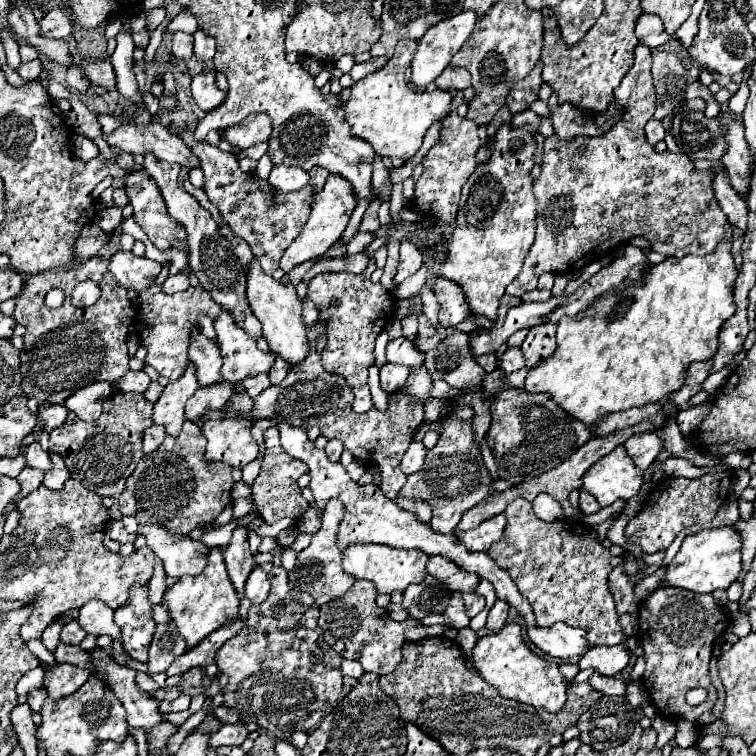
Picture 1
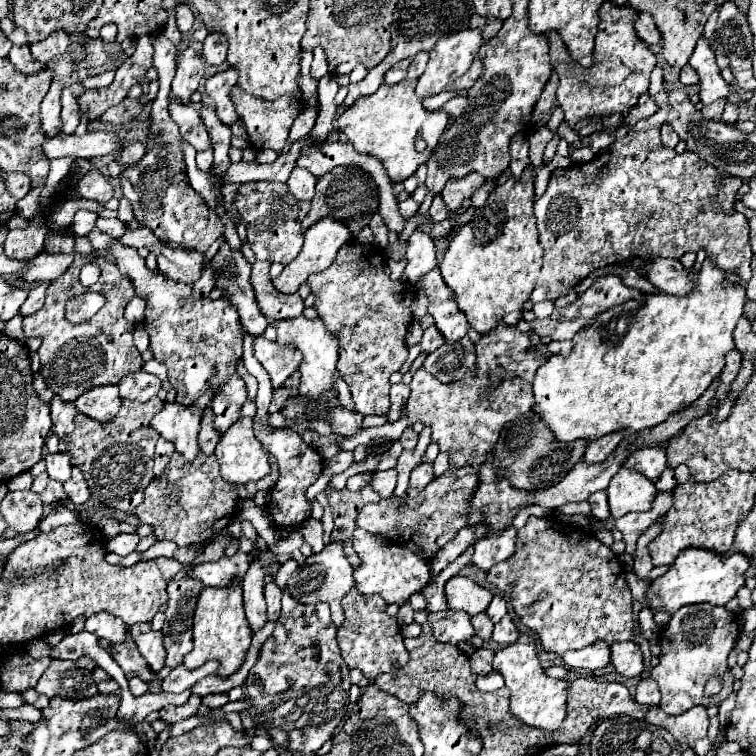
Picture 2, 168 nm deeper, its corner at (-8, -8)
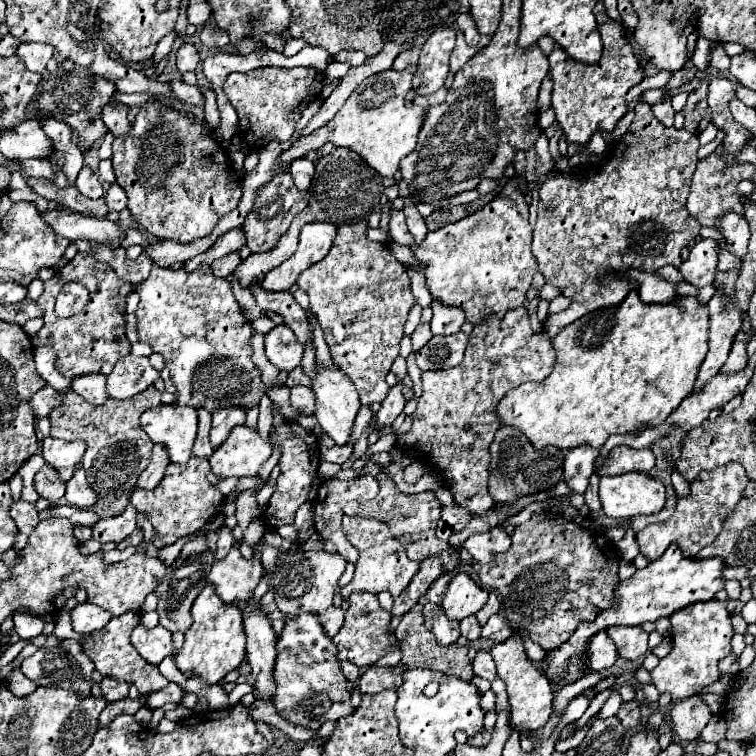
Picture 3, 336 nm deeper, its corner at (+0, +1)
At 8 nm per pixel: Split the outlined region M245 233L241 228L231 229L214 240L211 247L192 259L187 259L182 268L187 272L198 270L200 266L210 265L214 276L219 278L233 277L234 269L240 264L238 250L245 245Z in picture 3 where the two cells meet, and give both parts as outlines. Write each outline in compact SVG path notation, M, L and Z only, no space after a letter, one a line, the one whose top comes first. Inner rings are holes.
M241 228L231 229L231 231L219 235L206 251L192 257L192 259L187 259L182 264L182 268L187 272L191 272L198 270L200 266L212 265L213 261L223 258L230 253L238 252L245 243L244 231Z
M233 252L225 255L223 258L213 261L210 267L214 276L231 279L233 277L234 269L236 269L236 266L240 264L240 262L240 254L238 252Z

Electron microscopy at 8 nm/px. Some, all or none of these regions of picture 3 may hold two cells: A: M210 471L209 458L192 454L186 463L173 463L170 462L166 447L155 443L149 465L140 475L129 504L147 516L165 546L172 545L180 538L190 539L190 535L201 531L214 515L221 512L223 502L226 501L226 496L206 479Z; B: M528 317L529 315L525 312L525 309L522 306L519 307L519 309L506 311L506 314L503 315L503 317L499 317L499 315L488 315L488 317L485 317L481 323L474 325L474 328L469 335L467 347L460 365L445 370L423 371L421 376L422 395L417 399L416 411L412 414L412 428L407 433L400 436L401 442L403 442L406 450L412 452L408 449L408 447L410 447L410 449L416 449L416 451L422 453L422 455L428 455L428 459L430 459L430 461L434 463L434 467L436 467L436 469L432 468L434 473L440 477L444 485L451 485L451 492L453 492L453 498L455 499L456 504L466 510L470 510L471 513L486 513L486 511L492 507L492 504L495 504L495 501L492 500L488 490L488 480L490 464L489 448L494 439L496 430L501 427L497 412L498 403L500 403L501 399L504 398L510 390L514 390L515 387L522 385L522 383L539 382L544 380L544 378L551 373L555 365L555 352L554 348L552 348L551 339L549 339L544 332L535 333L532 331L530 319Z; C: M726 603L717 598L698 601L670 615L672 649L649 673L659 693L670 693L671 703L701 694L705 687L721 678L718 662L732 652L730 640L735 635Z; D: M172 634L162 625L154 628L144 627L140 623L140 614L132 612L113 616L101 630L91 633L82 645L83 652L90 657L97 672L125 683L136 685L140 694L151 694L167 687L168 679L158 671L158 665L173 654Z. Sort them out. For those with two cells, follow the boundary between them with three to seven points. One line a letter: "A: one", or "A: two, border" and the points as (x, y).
A: two, border (171, 462), (165, 467), (163, 475), (155, 487), (149, 489), (136, 487)
B: one
C: one
D: two, border (139, 622), (131, 630), (131, 645), (148, 662), (157, 666)

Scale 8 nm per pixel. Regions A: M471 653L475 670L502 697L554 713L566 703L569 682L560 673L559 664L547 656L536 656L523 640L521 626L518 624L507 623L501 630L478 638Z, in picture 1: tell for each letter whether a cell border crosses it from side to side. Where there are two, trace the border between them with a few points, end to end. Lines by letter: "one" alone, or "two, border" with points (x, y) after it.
A: one

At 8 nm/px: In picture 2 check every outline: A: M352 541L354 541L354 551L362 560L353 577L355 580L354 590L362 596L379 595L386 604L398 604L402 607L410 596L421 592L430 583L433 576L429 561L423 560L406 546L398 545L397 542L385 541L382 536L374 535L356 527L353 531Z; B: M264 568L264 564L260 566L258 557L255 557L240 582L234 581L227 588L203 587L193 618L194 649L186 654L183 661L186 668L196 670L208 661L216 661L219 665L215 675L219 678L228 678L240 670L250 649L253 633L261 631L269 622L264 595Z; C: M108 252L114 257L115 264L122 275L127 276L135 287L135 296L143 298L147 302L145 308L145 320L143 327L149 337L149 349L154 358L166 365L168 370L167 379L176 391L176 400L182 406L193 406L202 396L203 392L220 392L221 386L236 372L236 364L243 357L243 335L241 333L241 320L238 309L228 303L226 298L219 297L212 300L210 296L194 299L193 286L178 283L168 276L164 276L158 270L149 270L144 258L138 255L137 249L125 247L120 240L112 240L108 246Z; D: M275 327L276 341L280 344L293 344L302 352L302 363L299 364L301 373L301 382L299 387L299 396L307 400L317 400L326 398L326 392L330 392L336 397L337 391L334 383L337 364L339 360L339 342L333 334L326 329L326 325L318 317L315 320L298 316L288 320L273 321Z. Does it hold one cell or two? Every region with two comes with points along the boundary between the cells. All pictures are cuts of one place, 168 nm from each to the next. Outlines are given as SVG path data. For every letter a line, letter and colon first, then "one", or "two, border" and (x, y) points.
A: one
B: two, border (240, 582), (246, 623), (252, 633)
C: one
D: one

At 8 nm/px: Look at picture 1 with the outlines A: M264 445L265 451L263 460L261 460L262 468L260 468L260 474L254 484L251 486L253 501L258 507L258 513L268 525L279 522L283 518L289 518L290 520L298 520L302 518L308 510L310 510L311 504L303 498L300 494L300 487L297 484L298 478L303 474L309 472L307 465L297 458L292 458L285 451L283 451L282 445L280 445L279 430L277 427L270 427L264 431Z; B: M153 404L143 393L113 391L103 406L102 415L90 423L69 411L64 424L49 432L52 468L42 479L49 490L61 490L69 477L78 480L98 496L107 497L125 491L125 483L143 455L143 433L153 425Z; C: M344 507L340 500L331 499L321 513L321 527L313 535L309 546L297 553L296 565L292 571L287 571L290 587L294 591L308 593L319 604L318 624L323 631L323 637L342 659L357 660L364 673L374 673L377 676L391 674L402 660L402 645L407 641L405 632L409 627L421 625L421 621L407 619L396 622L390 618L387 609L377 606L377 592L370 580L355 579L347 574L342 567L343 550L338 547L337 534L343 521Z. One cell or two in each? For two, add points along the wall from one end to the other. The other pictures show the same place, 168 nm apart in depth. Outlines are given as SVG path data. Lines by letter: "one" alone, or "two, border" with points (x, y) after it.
A: one
B: two, border (49, 453), (56, 452), (62, 457), (69, 476)
C: two, border (355, 579), (342, 595), (319, 605)

